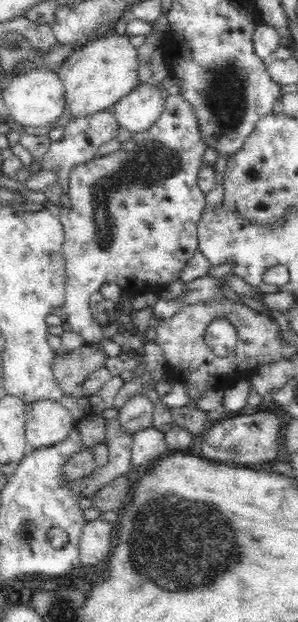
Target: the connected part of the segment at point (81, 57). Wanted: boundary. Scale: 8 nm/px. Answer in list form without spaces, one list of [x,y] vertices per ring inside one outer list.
[[[109,33],[87,42],[74,50],[56,71],[66,91],[66,112],[75,116],[89,116],[110,110],[114,103],[139,85],[137,48],[127,34]]]

